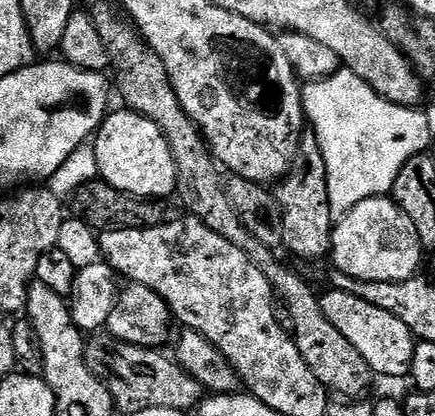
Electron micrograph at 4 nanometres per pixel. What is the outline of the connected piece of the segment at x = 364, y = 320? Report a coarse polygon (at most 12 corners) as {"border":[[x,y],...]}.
{"border":[[352,293],[320,299],[324,317],[375,376],[409,376],[408,325]]}

